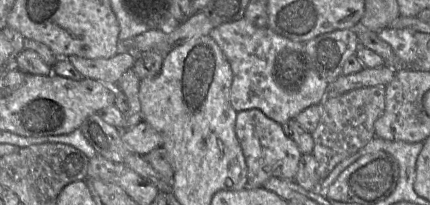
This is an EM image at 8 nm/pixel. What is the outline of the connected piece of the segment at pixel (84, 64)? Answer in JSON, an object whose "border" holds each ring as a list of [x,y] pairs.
{"border":[[[119,52],[114,57],[104,59],[87,59],[70,56],[68,60],[84,78],[98,80],[109,86],[116,86],[121,76],[133,68],[135,55],[133,52]]]}

